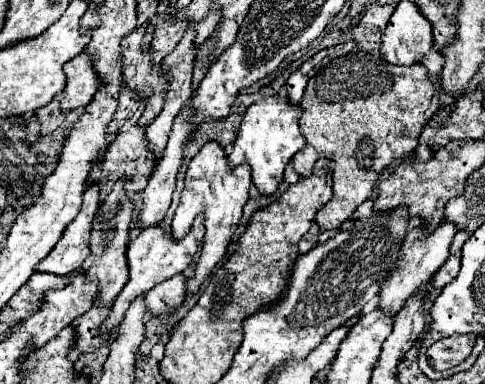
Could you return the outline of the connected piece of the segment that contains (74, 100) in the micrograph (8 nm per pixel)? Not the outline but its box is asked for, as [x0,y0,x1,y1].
[60,53,100,113]

